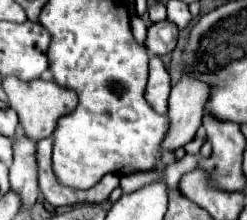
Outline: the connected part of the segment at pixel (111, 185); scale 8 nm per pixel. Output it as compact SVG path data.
M106 174L96 186L92 186L92 188L88 188L88 190L74 190L74 200L72 200L72 204L80 204L80 202L90 202L90 204L100 204L100 202L104 202L108 196L110 196L110 192L118 186L118 176L116 174Z

